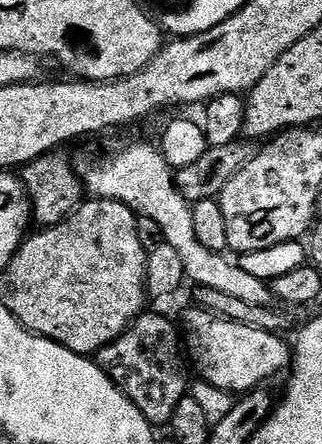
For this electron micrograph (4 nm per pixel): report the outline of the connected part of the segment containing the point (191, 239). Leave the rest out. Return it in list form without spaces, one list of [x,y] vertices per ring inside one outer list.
[[[132,144],[129,148],[122,149],[117,156],[108,156],[105,160],[94,161],[89,166],[88,173],[83,173],[82,180],[86,185],[87,191],[93,197],[102,200],[117,200],[125,204],[137,216],[154,218],[154,222],[158,222],[158,226],[162,226],[164,243],[174,246],[174,250],[178,250],[178,254],[182,258],[185,277],[191,283],[193,280],[193,285],[196,288],[219,290],[221,294],[227,294],[230,298],[238,298],[242,302],[249,304],[249,306],[269,306],[273,303],[274,297],[269,281],[262,278],[254,278],[254,274],[246,274],[246,270],[242,270],[240,263],[233,259],[231,255],[223,252],[211,252],[206,250],[206,246],[202,246],[202,242],[198,240],[198,233],[194,230],[192,205],[189,204],[186,198],[182,198],[182,194],[176,189],[174,169],[166,163],[159,147],[152,145],[151,148],[148,144]]]

